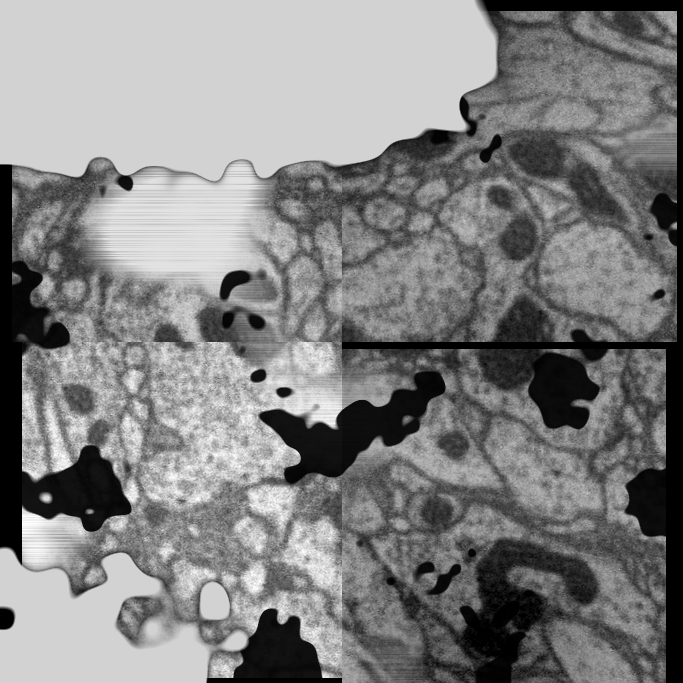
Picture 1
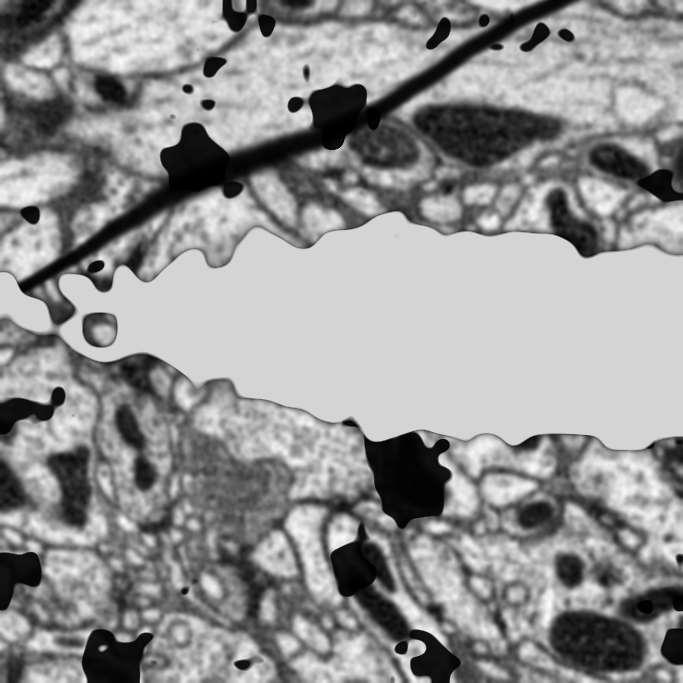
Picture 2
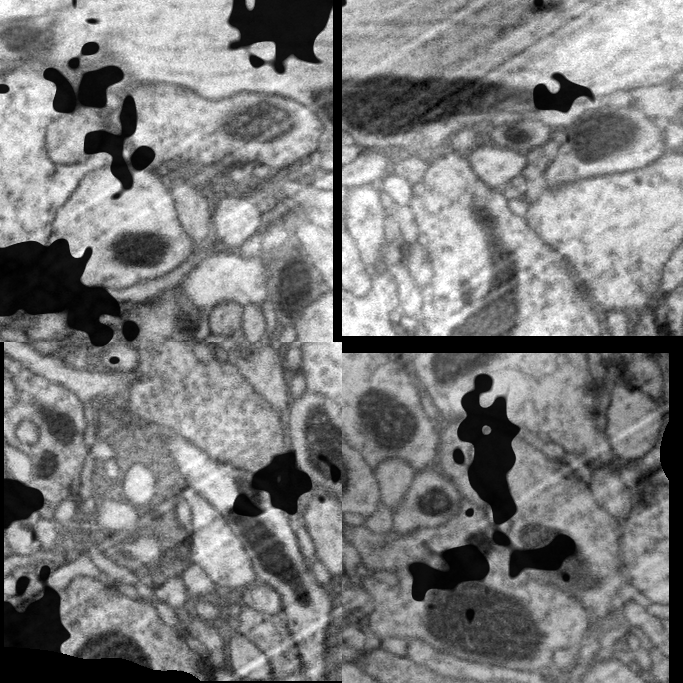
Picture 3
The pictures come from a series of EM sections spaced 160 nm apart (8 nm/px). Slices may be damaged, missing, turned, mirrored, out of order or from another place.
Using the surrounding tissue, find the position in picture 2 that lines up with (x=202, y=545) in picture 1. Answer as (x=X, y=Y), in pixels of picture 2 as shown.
(x=249, y=564)

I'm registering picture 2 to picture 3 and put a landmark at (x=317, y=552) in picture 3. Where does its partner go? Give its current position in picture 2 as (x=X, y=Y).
(x=415, y=585)

